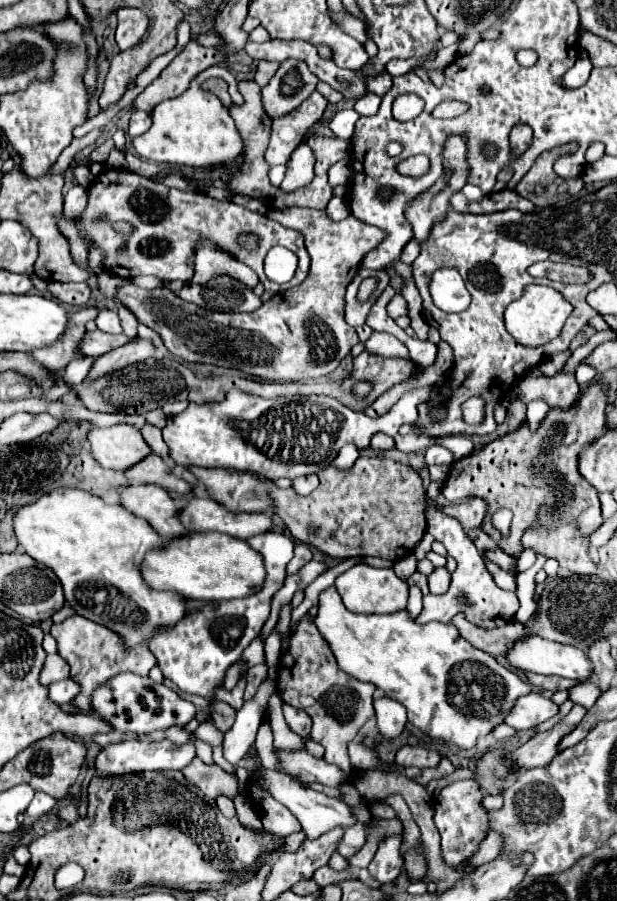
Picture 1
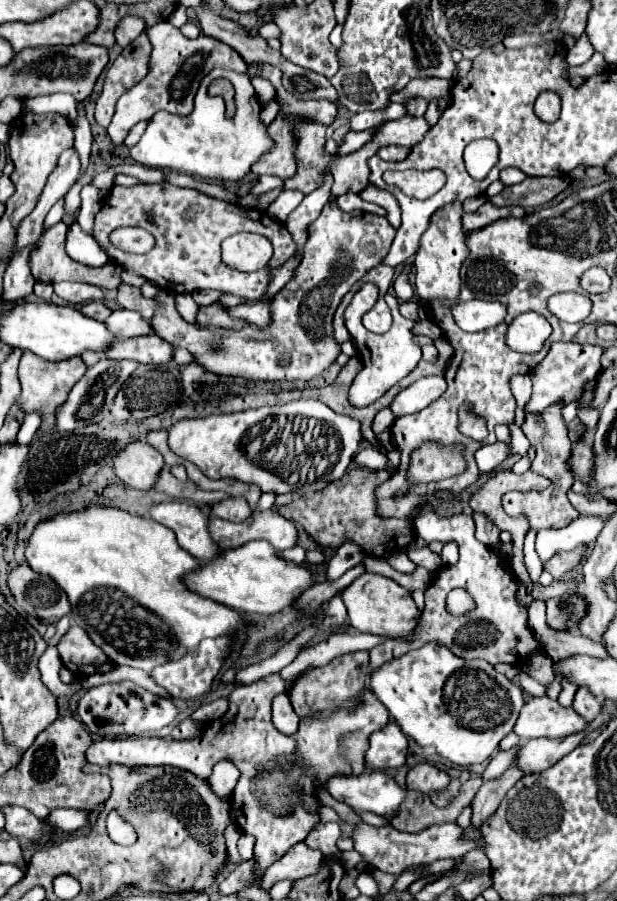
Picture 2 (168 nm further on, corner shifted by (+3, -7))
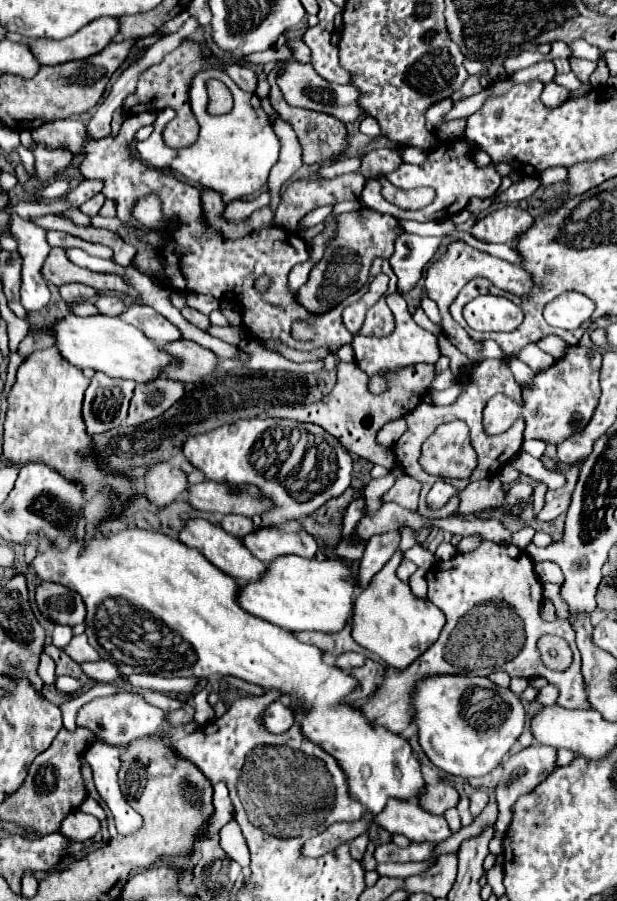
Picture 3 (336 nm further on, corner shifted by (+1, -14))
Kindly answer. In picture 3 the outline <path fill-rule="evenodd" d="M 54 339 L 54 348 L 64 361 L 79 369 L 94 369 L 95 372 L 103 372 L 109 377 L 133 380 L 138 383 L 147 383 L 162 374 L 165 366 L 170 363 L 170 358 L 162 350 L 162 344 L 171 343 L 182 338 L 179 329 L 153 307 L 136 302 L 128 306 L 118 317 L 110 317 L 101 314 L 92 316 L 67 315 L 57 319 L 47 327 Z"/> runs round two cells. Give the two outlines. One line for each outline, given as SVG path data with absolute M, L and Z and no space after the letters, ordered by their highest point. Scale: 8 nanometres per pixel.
M140 302L125 308L118 317L129 326L133 326L145 334L146 339L153 340L158 345L171 343L182 338L179 329L168 319L165 319L153 307L142 305Z
M101 314L92 316L67 315L47 327L54 339L54 348L64 361L79 369L94 369L109 377L147 383L162 374L170 358L162 346L146 339L145 334L123 322L119 317Z

